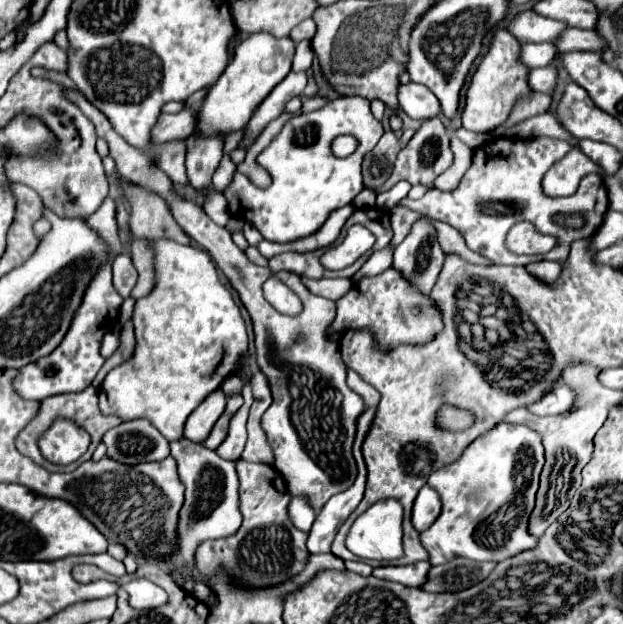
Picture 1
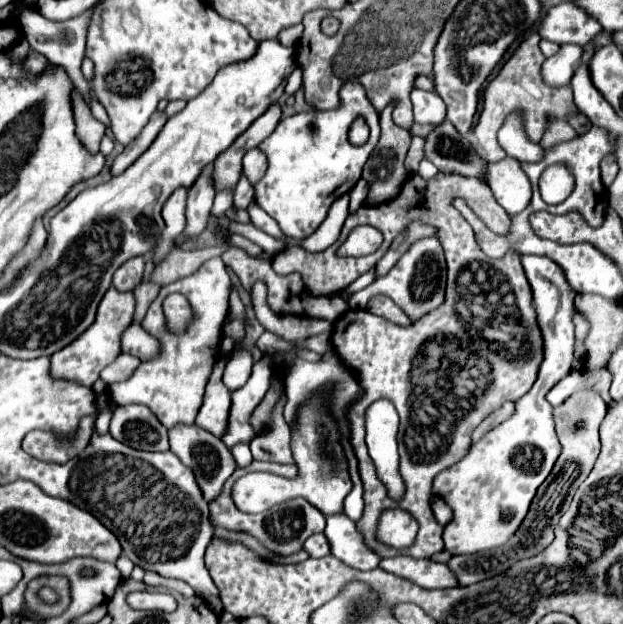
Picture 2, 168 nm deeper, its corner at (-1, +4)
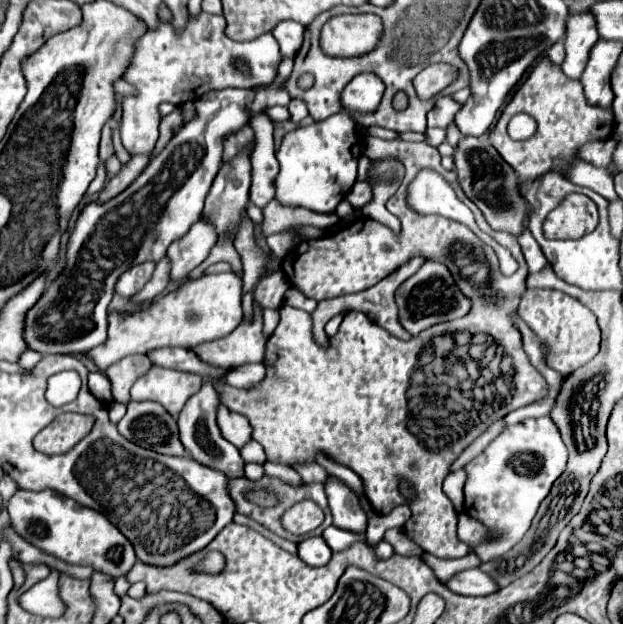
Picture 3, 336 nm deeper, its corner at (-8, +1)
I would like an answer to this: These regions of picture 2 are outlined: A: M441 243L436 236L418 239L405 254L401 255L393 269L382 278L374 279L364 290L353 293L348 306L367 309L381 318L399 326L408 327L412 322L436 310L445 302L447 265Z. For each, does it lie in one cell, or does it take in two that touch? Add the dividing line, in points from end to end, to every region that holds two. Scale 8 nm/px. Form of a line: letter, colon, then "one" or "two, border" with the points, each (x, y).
A: two, border (366, 308), (366, 303), (374, 295), (383, 294), (390, 297), (411, 322)

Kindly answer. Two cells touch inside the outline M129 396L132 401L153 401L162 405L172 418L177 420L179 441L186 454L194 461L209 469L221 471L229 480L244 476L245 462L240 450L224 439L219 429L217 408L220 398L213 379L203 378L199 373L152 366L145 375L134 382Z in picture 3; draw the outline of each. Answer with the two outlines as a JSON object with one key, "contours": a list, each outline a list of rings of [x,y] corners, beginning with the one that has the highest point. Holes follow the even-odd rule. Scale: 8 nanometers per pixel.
{"contours":[[[[152,366],[134,382],[129,396],[132,401],[156,402],[177,420],[188,399],[198,393],[204,380],[199,373]]],[[[205,378],[198,393],[188,399],[179,417],[177,417],[179,441],[184,446],[186,454],[200,465],[221,471],[229,480],[240,478],[244,476],[245,462],[241,457],[240,450],[224,439],[220,432],[217,420],[219,402],[219,394],[214,387],[213,379]]]]}

